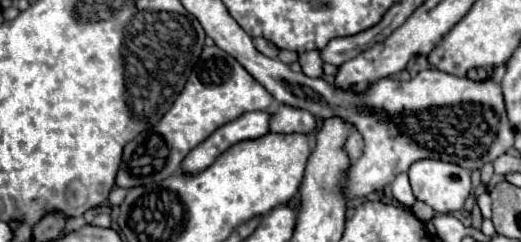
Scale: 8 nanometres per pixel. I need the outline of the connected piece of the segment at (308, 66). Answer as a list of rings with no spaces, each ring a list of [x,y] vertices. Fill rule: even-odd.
[[[307,51],[299,55],[299,63],[305,75],[309,77],[323,77],[323,61],[317,51]]]

